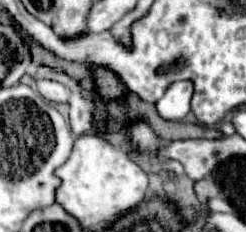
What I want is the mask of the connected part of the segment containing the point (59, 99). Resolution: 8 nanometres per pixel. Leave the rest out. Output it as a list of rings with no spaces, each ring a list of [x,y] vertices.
[[[41,80],[41,82],[37,82],[37,88],[39,88],[41,96],[47,98],[49,102],[57,102],[57,104],[65,104],[65,102],[69,102],[69,90],[67,90],[65,86],[61,86],[59,82]]]

